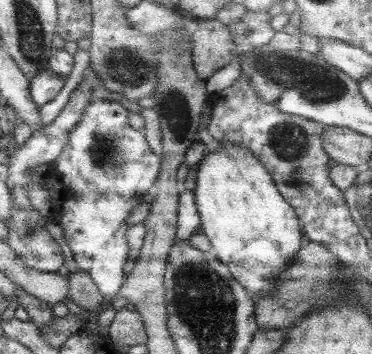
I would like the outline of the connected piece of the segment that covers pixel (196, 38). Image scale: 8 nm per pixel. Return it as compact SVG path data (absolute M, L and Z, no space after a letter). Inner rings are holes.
M216 18L200 21L198 29L190 34L190 42L193 66L202 79L207 80L236 58L238 48L228 26Z

